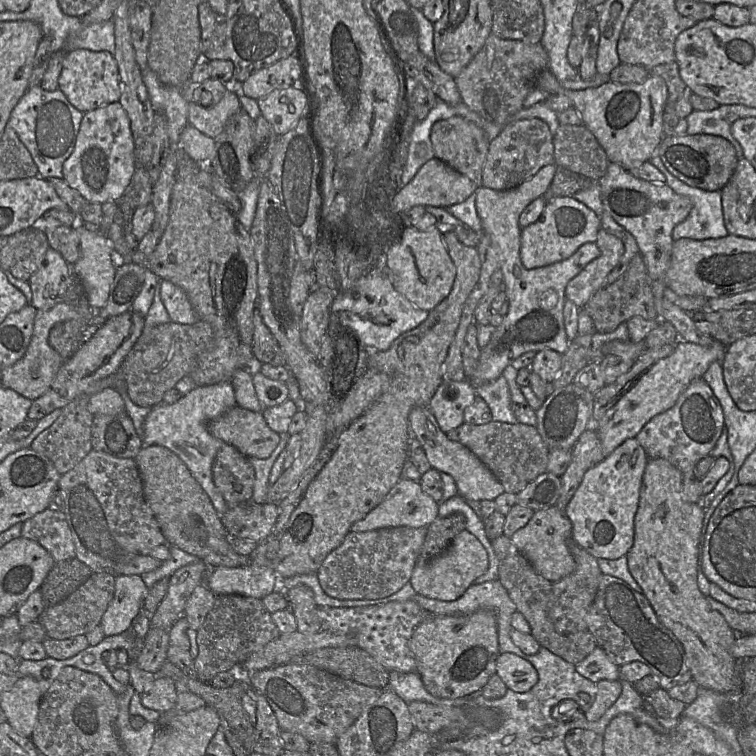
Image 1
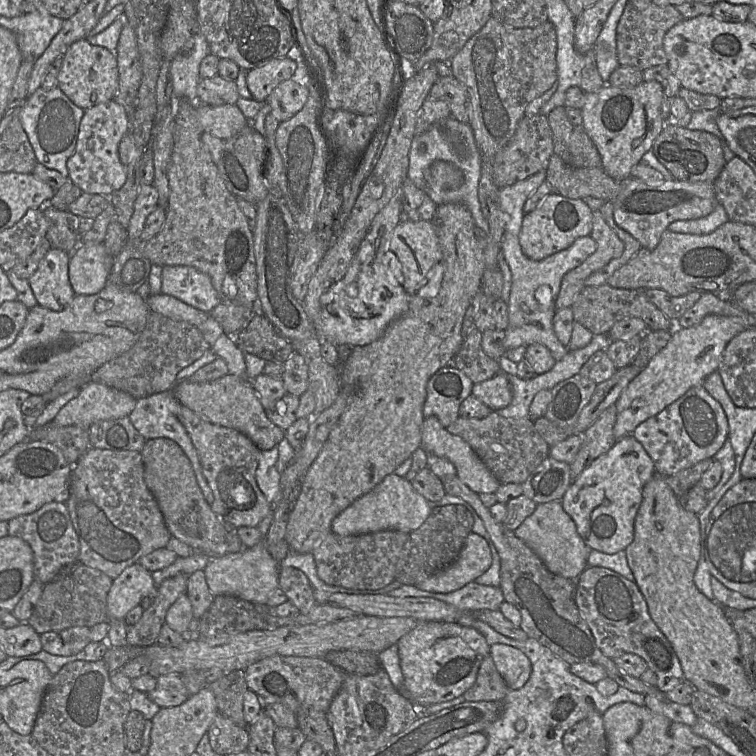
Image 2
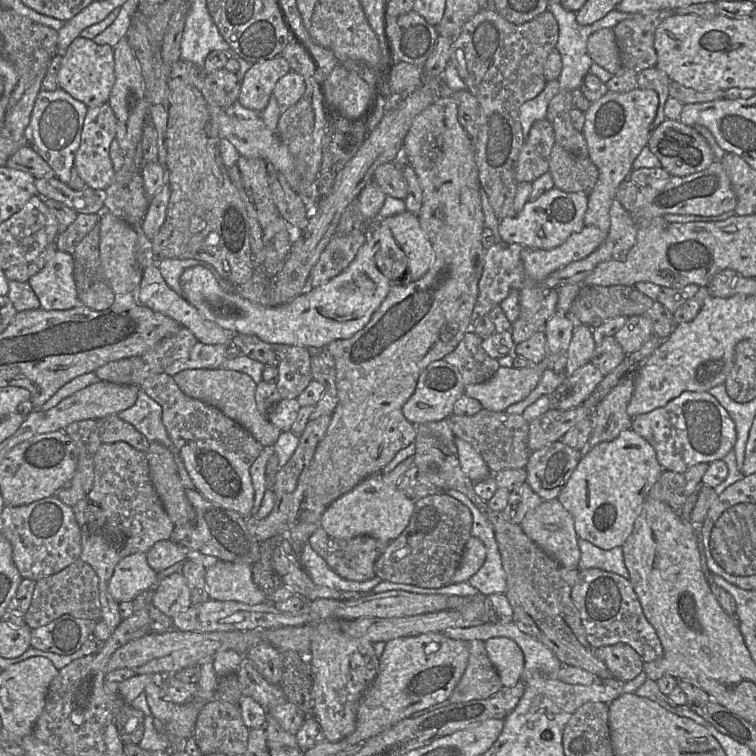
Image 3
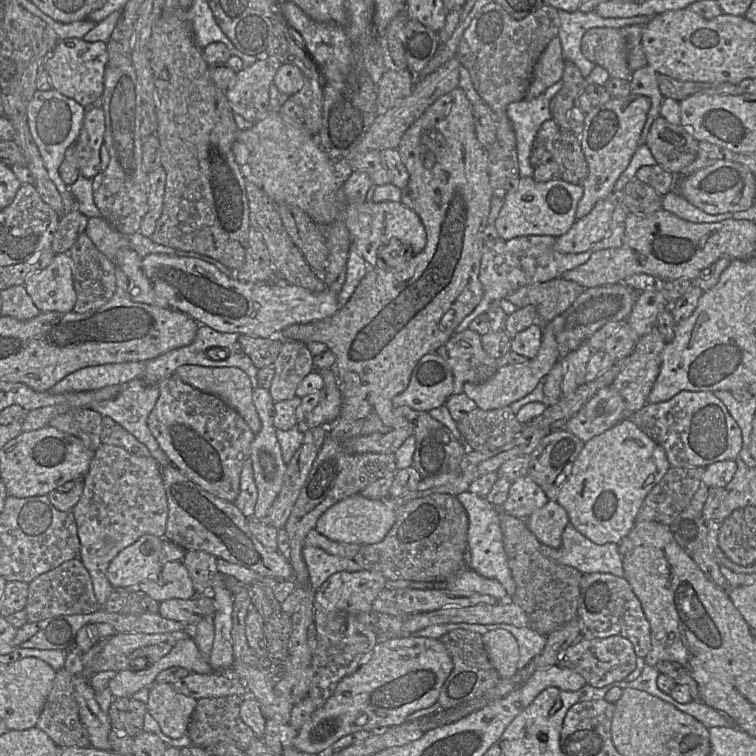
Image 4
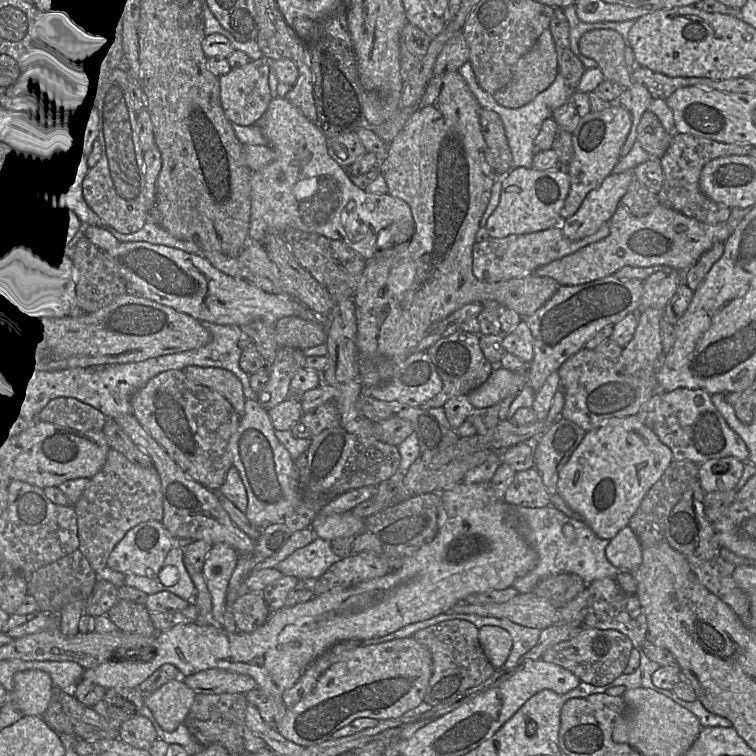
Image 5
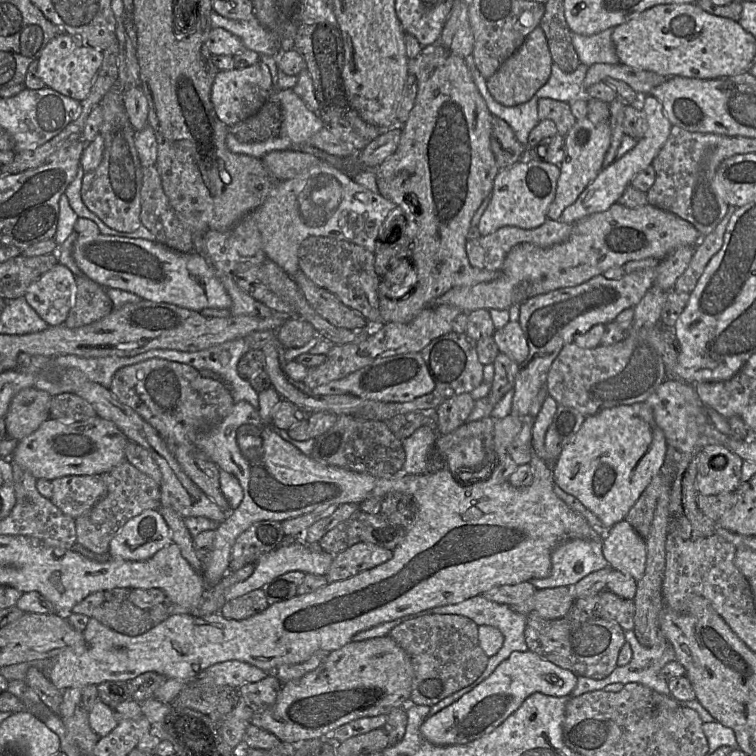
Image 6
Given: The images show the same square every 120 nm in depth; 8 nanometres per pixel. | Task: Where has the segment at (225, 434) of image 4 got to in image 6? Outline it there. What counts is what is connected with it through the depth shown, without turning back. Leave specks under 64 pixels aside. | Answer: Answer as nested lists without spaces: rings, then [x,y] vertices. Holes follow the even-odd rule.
[[[160,358],[120,368],[114,374],[109,390],[120,403],[134,410],[158,432],[172,454],[174,450],[180,450],[190,451],[186,453],[194,455],[199,450],[196,445],[197,435],[227,417],[235,404],[229,388],[220,379],[203,377],[190,365]]]

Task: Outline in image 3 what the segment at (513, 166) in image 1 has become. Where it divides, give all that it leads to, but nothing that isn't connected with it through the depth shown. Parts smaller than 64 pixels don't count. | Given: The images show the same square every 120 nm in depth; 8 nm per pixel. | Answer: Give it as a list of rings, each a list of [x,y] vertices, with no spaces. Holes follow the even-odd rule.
[[[545,118],[537,120],[530,128],[515,166],[518,183],[530,182],[549,172],[549,161],[555,134],[551,123]]]

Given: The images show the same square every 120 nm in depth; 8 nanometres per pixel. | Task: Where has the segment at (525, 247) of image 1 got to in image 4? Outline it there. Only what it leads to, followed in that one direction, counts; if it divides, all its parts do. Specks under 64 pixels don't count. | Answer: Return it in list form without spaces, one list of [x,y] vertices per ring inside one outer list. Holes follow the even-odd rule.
[[[521,177],[515,189],[509,191],[493,223],[499,238],[509,240],[520,236],[538,235],[560,237],[567,233],[577,220],[576,210],[583,196],[583,187],[560,178],[536,182],[533,177]]]

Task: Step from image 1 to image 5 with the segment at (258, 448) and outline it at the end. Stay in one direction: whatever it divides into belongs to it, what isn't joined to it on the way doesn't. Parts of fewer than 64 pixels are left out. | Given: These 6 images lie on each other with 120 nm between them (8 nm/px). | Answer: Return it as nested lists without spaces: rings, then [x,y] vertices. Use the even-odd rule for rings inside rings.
[[[193,365],[184,368],[183,372],[191,381],[221,393],[240,416],[244,414],[246,397],[241,381],[233,372],[223,368]]]

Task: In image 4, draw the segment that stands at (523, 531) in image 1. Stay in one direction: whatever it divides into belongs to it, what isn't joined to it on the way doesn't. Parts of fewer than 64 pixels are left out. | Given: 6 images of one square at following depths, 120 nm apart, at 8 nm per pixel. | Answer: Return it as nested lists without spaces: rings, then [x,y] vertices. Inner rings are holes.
[[[549,500],[527,518],[526,525],[541,544],[558,548],[562,544],[563,531],[569,522],[566,510],[557,500]]]

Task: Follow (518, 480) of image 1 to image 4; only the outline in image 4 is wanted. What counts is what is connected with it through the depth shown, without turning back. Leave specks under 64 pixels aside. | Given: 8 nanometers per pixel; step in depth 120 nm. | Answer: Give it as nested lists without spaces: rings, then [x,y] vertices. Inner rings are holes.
[[[510,406],[493,410],[477,408],[456,423],[469,446],[480,452],[509,443],[525,427],[517,420]]]

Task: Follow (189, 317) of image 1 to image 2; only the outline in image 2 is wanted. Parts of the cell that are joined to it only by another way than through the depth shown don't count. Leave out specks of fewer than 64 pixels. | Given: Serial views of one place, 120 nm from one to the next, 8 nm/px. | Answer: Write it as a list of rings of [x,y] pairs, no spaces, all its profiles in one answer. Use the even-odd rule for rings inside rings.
[[[164,266],[162,293],[207,313],[220,304],[210,277],[190,266]]]

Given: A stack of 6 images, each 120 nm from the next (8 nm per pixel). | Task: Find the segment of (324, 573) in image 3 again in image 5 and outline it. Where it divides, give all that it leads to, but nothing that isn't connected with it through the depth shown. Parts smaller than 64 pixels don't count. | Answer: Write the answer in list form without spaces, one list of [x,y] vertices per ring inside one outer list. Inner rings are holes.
[[[316,537],[310,544],[278,563],[276,568],[283,576],[294,576],[299,580],[318,579],[331,565],[341,559],[333,552],[331,541]]]

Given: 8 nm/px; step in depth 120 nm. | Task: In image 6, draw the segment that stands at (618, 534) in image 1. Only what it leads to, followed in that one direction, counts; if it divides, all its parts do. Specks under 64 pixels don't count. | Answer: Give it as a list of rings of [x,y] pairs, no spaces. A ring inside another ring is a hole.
[[[647,402],[620,405],[587,416],[553,468],[553,481],[592,511],[606,529],[625,520],[629,510],[660,471],[668,444]]]

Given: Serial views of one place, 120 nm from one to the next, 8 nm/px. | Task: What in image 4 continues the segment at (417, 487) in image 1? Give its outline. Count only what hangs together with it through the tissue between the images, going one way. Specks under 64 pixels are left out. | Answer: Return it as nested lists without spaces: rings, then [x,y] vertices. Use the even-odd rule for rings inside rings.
[[[360,493],[341,500],[328,508],[318,519],[315,529],[330,540],[346,544],[375,544],[381,542],[396,520],[396,508],[389,500],[373,500]]]

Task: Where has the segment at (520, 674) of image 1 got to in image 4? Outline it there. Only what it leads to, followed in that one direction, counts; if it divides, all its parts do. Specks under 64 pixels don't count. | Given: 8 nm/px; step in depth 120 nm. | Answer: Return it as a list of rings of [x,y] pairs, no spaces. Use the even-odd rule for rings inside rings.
[[[505,629],[485,632],[482,640],[489,660],[500,678],[510,678],[518,672],[519,646],[515,636]]]

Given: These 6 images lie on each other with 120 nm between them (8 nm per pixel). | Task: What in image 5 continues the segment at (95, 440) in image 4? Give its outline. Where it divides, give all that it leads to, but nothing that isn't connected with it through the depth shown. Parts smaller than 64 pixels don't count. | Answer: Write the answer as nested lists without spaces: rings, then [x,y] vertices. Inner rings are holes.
[[[58,397],[48,402],[38,413],[37,419],[78,431],[100,431],[107,417],[76,398]]]

